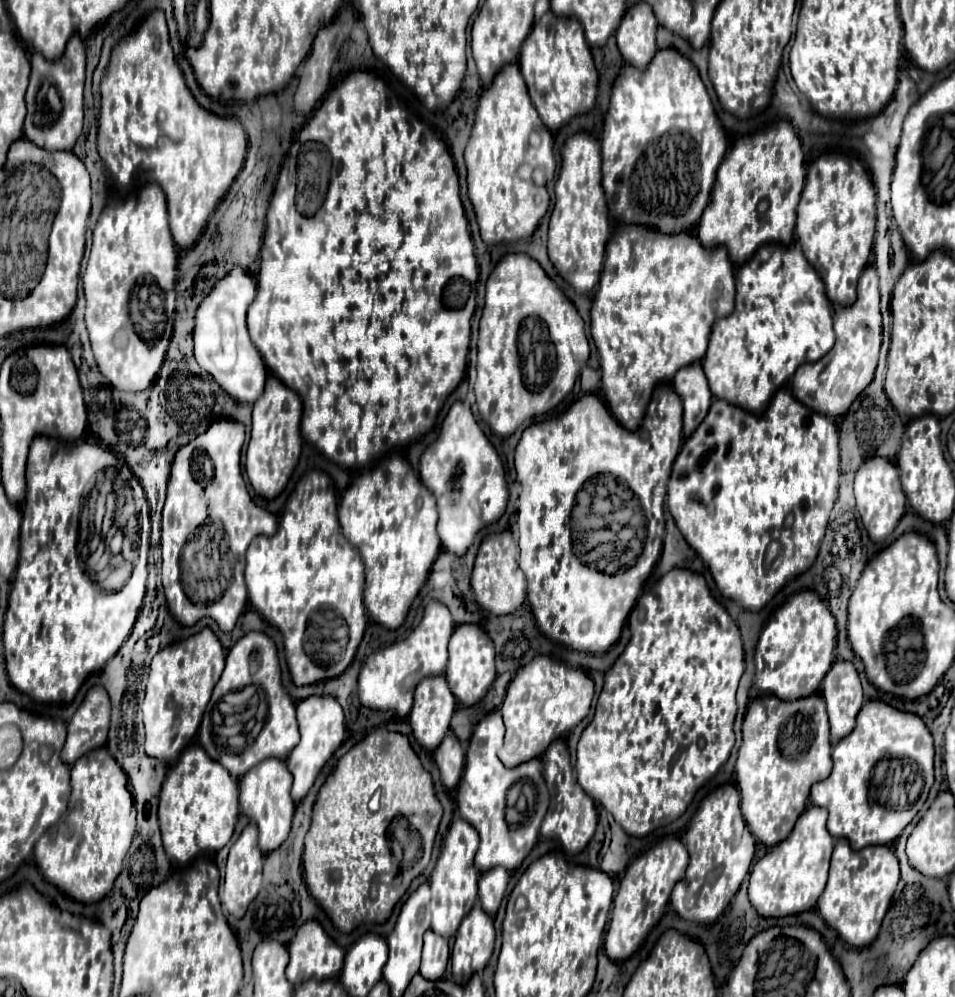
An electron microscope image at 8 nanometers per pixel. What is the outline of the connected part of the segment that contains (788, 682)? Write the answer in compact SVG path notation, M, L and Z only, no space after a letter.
M799 591L783 603L761 631L755 649L755 687L779 699L799 699L815 693L835 659L835 617L827 603L811 591Z

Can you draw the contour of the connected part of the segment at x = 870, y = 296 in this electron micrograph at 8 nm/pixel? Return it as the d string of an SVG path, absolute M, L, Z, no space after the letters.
M867 267L859 277L857 301L843 307L833 307L835 345L815 363L801 365L791 379L791 393L813 411L827 417L845 415L855 397L871 383L879 347L881 347L881 311L879 311L879 275L875 267Z

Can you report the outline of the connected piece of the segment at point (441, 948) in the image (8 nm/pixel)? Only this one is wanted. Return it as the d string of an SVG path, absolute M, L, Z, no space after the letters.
M435 931L425 933L425 945L423 945L423 959L421 959L421 975L429 981L441 979L445 973L445 967L449 963L449 941Z

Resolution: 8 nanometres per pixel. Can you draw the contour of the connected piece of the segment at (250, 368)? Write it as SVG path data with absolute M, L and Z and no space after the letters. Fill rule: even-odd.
M233 267L221 281L217 281L211 291L203 297L195 311L195 329L193 345L197 363L239 403L255 403L263 395L267 369L265 363L255 351L255 345L249 339L247 331L247 307L255 297L255 279L243 267Z

